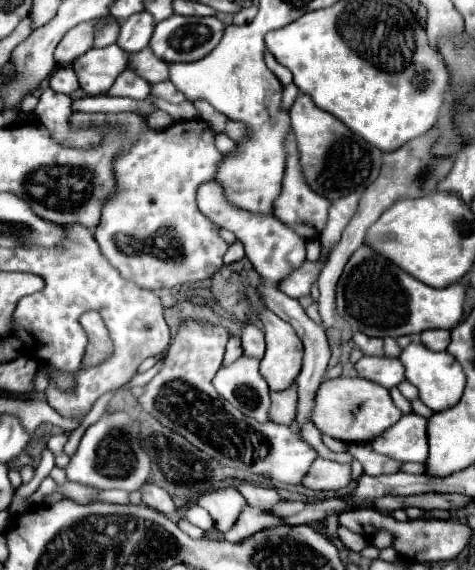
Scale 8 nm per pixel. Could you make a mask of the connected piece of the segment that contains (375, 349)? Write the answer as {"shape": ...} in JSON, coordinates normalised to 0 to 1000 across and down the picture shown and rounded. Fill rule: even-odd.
{"shape":[[[743,582],[743,600],[747,600],[747,607],[756,607],[764,614],[764,621],[777,621],[777,625],[806,621],[806,596],[802,593],[781,593],[760,582]]]}

